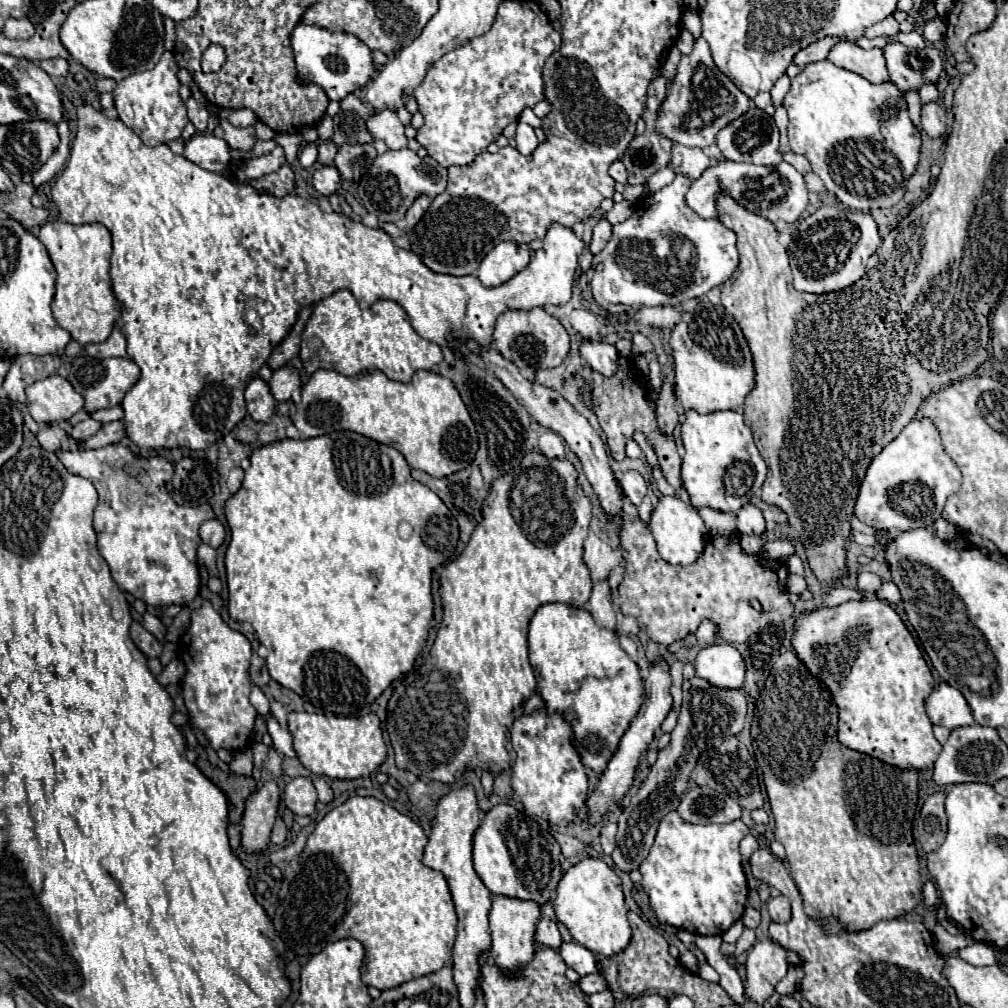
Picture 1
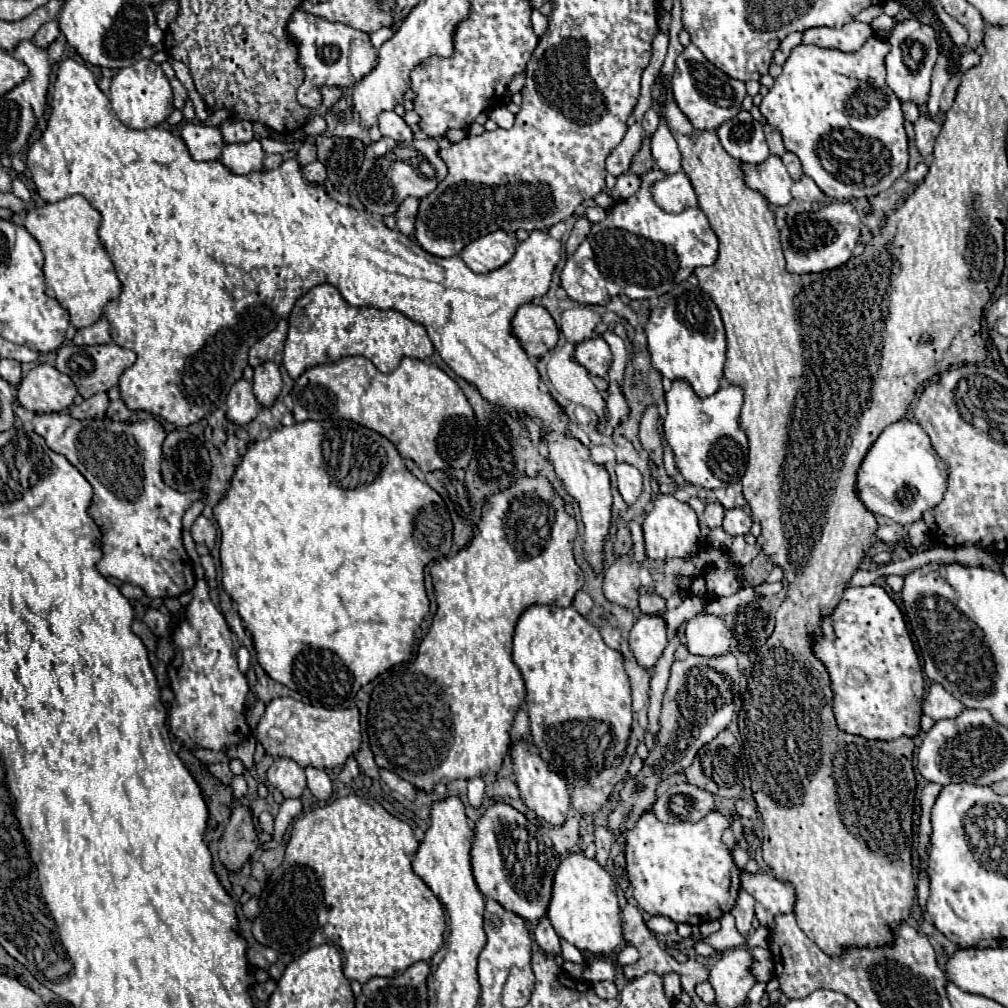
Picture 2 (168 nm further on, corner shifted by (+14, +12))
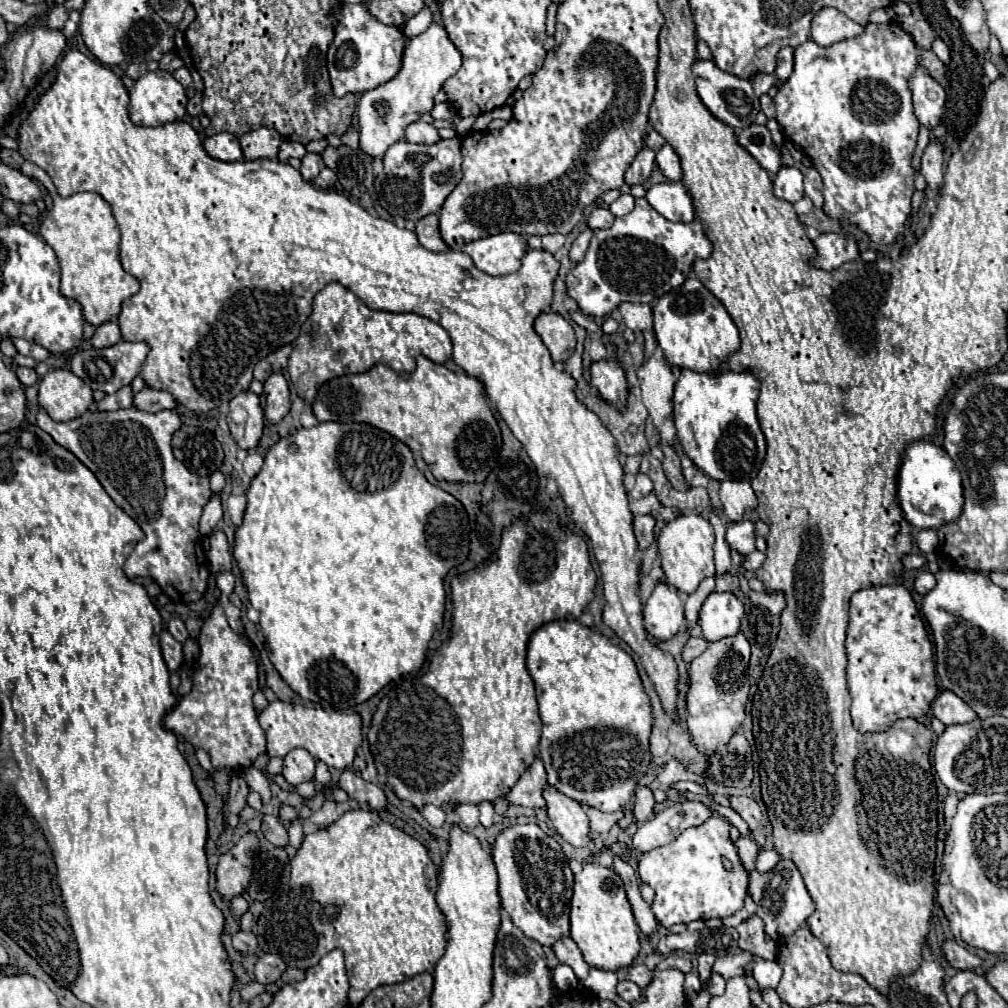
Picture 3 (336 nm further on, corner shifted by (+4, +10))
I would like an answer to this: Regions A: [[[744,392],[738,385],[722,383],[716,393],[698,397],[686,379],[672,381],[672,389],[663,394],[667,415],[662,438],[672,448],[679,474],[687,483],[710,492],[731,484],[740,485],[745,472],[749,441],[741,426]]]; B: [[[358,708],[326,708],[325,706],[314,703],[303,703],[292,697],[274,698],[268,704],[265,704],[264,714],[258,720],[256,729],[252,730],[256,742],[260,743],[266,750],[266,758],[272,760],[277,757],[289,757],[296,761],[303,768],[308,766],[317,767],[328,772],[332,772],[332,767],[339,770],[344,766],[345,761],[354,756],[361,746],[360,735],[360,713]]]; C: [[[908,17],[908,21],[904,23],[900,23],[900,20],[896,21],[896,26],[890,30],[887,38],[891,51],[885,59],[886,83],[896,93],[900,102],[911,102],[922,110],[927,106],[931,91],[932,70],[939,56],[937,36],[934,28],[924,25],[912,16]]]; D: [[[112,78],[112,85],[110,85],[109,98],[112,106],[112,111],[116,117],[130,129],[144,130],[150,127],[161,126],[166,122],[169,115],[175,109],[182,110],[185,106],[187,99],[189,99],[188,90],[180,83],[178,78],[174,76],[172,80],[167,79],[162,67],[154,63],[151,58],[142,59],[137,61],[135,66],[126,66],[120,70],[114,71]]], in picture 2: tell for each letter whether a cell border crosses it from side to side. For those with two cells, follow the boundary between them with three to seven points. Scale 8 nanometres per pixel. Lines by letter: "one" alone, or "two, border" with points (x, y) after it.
A: one
B: one
C: one
D: two, border (169, 80), (172, 104), (175, 108)

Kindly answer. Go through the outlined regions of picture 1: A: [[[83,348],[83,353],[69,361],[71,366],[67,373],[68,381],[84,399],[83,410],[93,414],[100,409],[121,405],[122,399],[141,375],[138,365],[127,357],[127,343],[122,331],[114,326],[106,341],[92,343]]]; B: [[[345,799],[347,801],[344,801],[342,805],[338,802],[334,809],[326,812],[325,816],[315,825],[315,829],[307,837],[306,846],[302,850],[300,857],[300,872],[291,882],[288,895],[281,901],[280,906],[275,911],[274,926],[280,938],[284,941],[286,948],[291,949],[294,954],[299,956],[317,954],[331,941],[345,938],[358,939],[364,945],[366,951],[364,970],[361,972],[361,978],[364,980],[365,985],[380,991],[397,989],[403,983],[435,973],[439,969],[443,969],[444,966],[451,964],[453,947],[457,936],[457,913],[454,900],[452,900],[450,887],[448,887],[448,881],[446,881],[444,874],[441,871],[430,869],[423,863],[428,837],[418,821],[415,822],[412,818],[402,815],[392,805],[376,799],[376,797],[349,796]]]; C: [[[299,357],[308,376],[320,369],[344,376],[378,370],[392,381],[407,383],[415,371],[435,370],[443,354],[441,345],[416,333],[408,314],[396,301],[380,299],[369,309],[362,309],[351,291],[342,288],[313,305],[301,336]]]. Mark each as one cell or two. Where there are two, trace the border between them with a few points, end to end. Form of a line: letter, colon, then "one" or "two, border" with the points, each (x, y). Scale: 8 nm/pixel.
A: two, border (83, 352), (96, 358), (126, 356)
B: one
C: one

